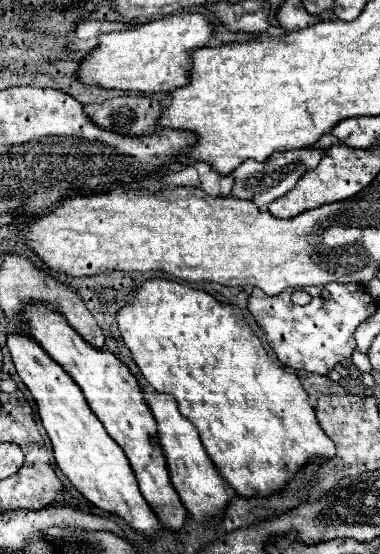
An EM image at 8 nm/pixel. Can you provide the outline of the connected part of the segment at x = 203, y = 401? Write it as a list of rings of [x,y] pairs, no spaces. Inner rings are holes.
[[[153,278],[137,286],[133,300],[117,312],[117,324],[145,380],[157,392],[167,392],[177,400],[181,414],[199,430],[199,438],[219,474],[239,496],[277,492],[309,458],[335,456],[335,444],[317,424],[297,374],[273,362],[239,306],[219,302],[205,290]]]

